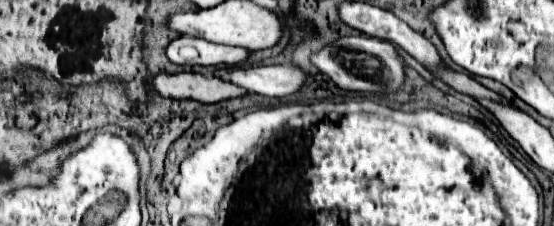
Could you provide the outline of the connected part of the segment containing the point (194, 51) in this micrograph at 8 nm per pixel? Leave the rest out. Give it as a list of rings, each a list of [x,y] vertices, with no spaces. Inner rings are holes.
[[[180,36],[172,40],[166,50],[166,58],[174,64],[180,66],[216,66],[216,64],[228,64],[236,66],[242,60],[250,56],[246,48],[234,48],[234,46],[222,46],[222,44],[212,44],[208,40],[192,38],[192,36]]]

